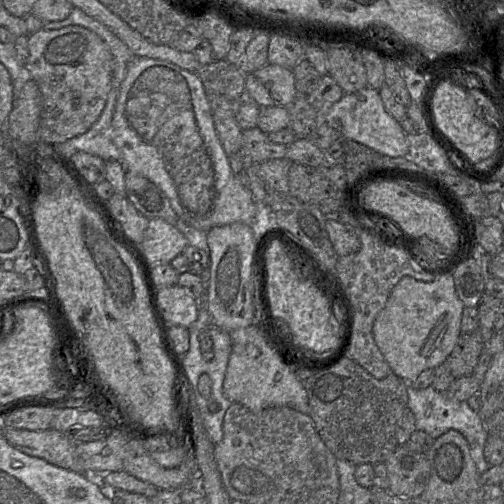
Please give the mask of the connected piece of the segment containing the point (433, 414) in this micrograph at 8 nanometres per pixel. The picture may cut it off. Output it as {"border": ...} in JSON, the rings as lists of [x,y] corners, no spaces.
{"border":[[[407,383],[407,408],[415,417],[415,428],[429,434],[433,439],[444,434],[448,430],[460,432],[467,440],[470,448],[471,458],[475,462],[480,474],[490,467],[484,457],[484,447],[489,433],[485,426],[485,421],[479,412],[473,411],[466,401],[456,401],[444,392],[436,391],[431,385],[424,389],[415,389]]]}

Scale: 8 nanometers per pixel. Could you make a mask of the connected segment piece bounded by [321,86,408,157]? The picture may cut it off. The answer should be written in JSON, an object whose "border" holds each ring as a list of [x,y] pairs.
{"border":[[[366,86],[353,93],[344,93],[339,101],[321,110],[321,120],[340,132],[341,135],[379,154],[388,157],[408,155],[407,134],[400,122],[386,111],[377,89]]]}

